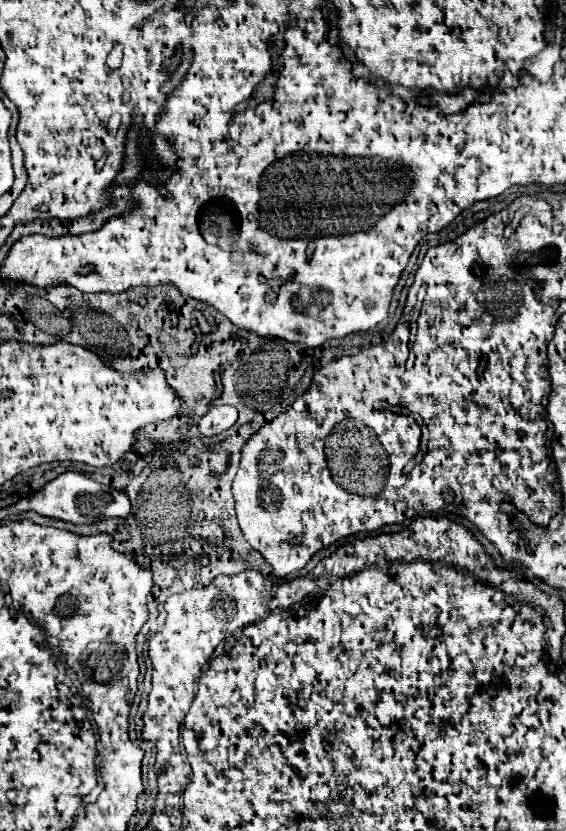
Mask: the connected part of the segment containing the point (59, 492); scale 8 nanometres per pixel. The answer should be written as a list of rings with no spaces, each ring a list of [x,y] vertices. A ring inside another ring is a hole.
[[[64,472],[58,478],[54,478],[52,482],[48,482],[42,490],[38,490],[36,494],[22,498],[20,502],[16,502],[12,506],[12,512],[38,512],[40,516],[48,516],[48,518],[56,518],[56,520],[64,520],[64,522],[72,522],[72,524],[94,524],[98,520],[104,518],[126,518],[130,514],[130,500],[124,492],[120,490],[108,490],[102,484],[94,482],[92,478],[84,476],[84,474],[76,474],[76,472]]]

